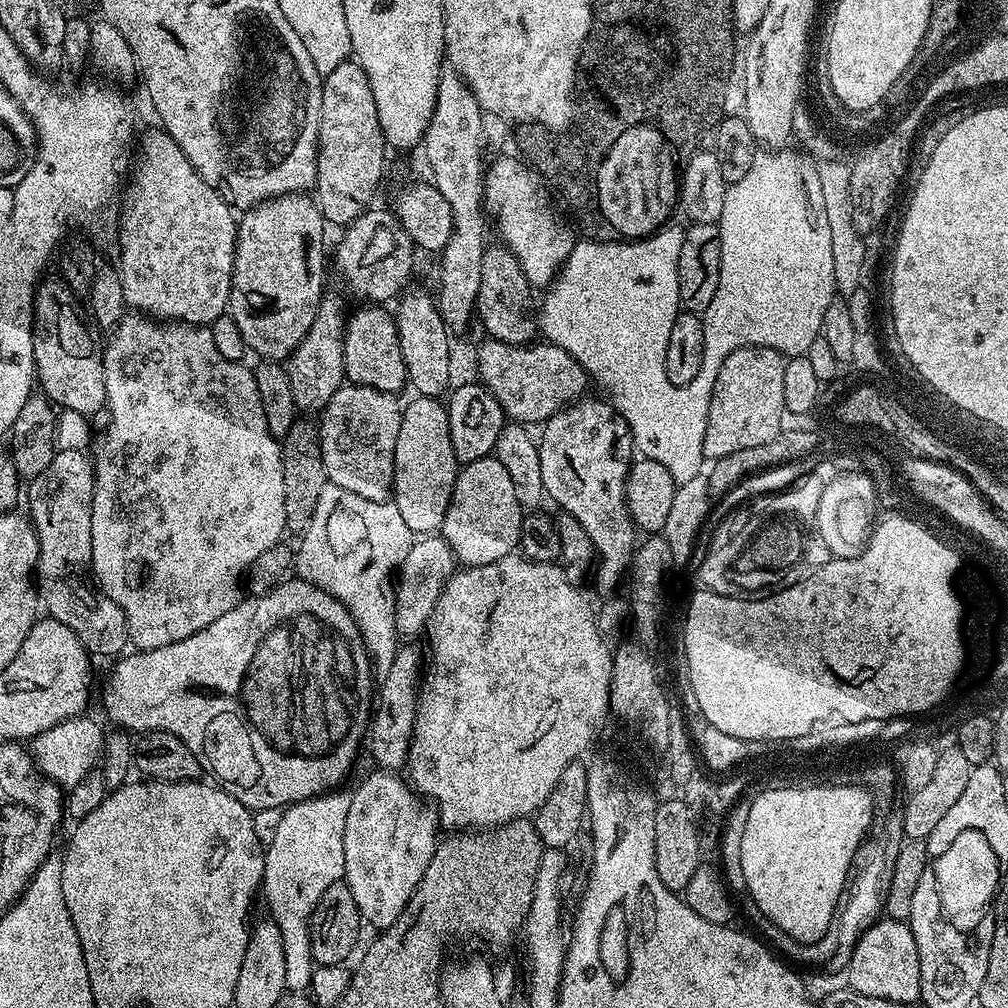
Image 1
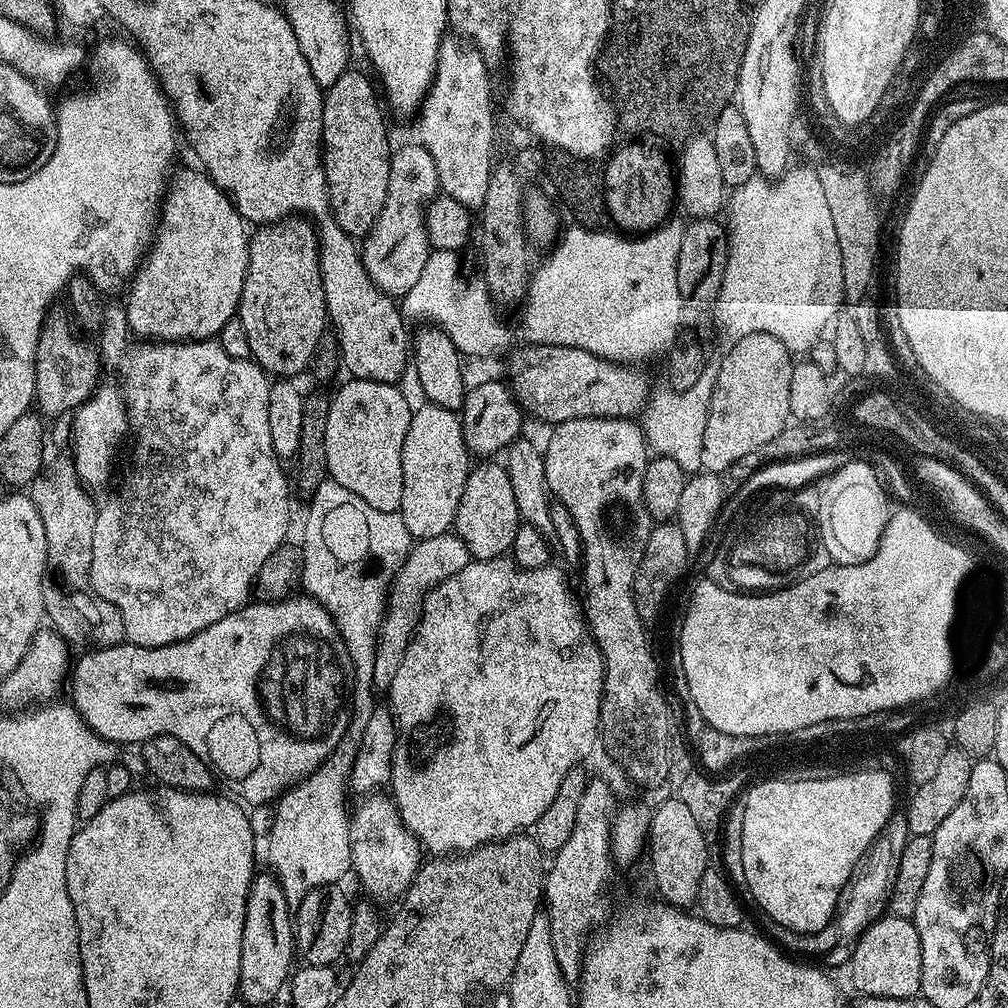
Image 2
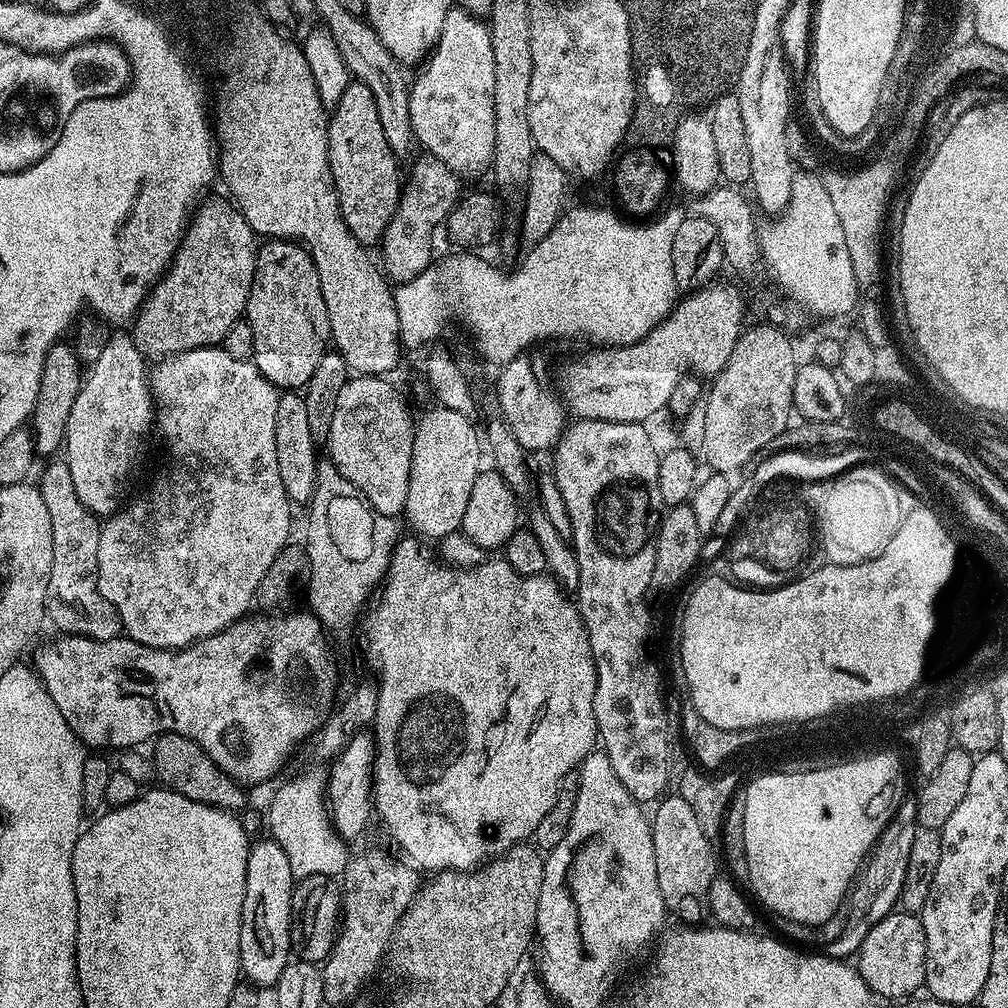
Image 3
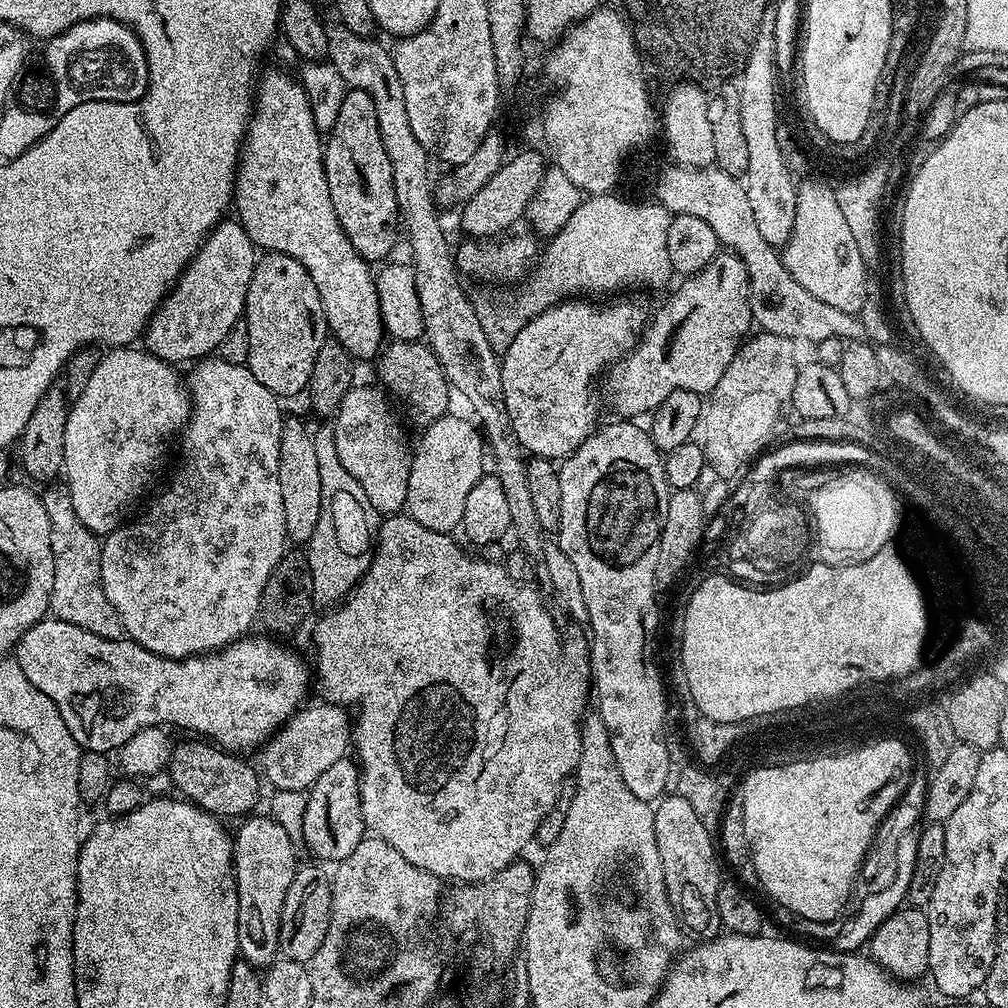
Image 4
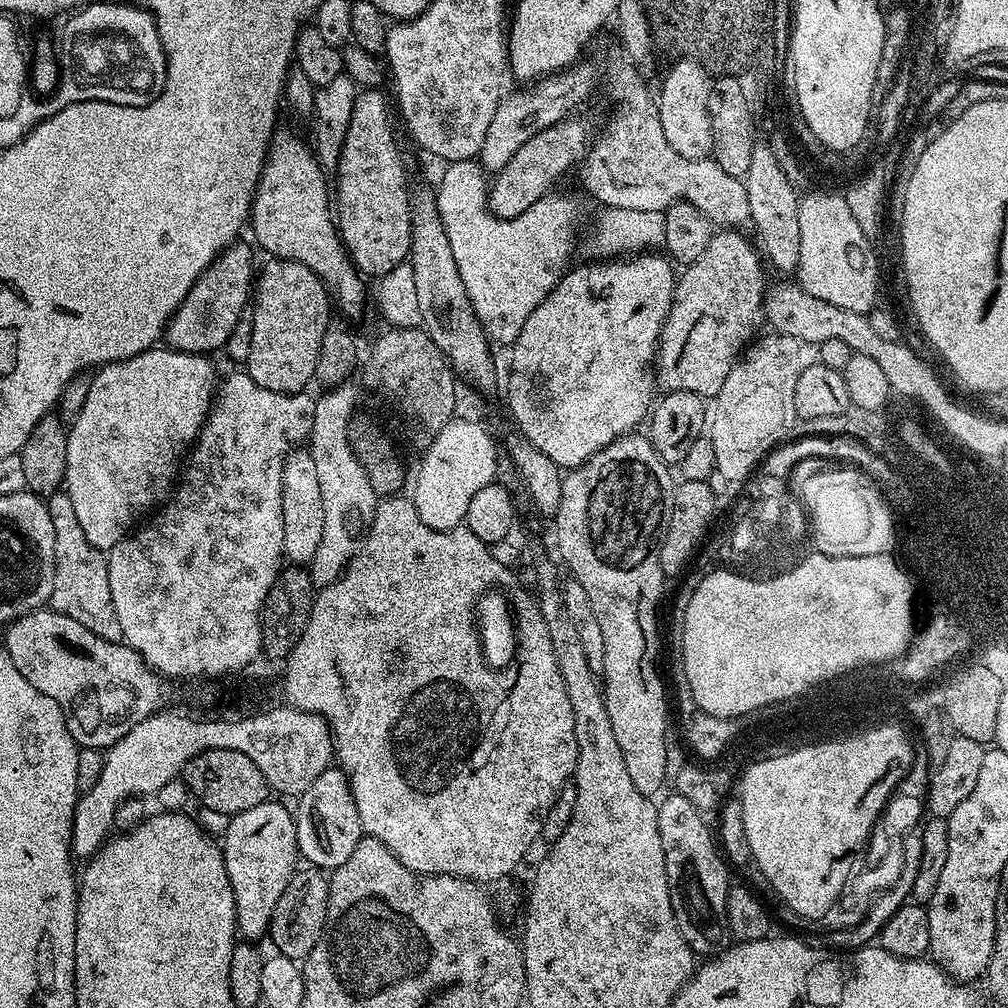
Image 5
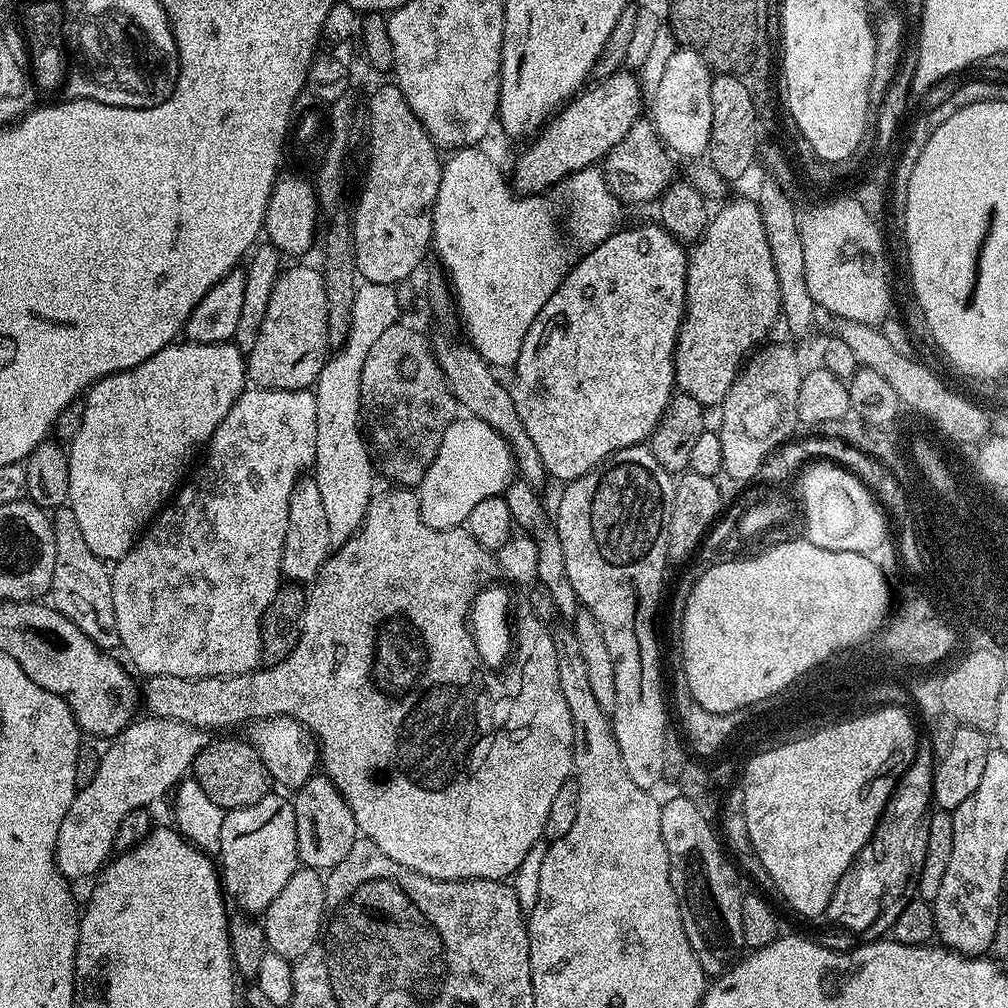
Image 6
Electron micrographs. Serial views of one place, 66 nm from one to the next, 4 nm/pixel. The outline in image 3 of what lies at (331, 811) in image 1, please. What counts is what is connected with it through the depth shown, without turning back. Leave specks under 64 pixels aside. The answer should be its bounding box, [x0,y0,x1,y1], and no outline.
[266,772,349,877]

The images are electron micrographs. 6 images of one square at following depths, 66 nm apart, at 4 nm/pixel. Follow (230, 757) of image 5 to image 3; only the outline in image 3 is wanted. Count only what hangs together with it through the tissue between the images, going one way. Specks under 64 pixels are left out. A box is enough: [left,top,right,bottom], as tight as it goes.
[151,732,245,810]

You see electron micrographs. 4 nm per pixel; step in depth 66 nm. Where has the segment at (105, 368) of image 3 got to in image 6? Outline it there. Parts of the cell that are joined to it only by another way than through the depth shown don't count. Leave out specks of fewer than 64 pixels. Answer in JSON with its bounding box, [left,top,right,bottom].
[67,342,246,562]

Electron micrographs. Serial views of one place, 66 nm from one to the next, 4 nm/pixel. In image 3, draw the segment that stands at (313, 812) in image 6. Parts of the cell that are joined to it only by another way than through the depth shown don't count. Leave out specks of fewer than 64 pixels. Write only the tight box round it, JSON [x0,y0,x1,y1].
[326,730,376,842]

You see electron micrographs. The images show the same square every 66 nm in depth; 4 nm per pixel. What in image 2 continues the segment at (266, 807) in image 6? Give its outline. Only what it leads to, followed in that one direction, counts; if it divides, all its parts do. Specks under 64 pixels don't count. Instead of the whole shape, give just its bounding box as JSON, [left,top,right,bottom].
[239,871,294,1006]

